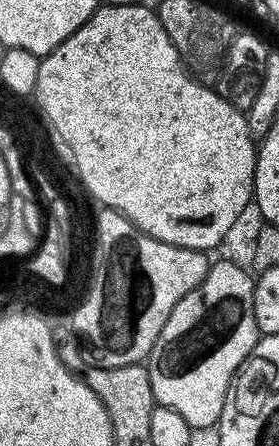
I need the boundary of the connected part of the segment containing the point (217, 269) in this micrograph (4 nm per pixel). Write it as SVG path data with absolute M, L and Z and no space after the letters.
M229 259L222 263L214 262L202 283L191 289L191 293L187 293L187 297L183 297L183 301L179 301L175 309L171 309L167 325L163 325L155 345L149 350L147 366L154 400L160 406L175 409L175 413L180 413L189 427L216 427L221 422L227 389L239 365L243 365L243 361L257 344L259 332L253 308L254 282L254 276L249 276L239 264L232 263Z

